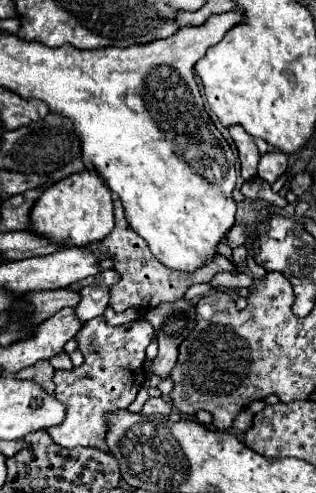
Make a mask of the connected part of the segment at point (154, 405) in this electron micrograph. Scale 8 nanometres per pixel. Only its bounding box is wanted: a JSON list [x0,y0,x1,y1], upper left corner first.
[142,397,172,415]

